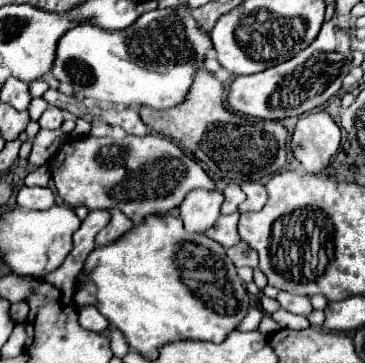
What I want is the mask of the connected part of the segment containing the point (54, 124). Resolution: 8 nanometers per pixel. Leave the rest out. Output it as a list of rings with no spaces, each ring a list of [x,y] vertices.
[[[48,107],[38,123],[42,129],[58,129],[62,125],[62,121],[64,121],[62,111],[58,107]]]

